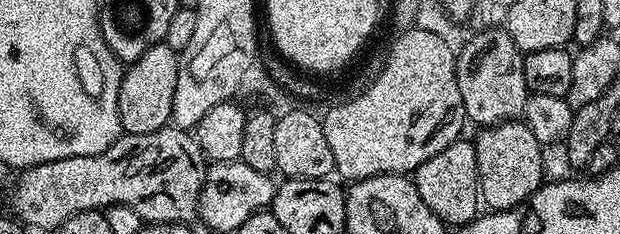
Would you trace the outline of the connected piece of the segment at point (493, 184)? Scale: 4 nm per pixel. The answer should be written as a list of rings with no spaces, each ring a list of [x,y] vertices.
[[[523,121],[493,123],[481,131],[484,132],[475,136],[474,142],[483,202],[493,211],[505,211],[525,203],[545,182],[545,148]]]

